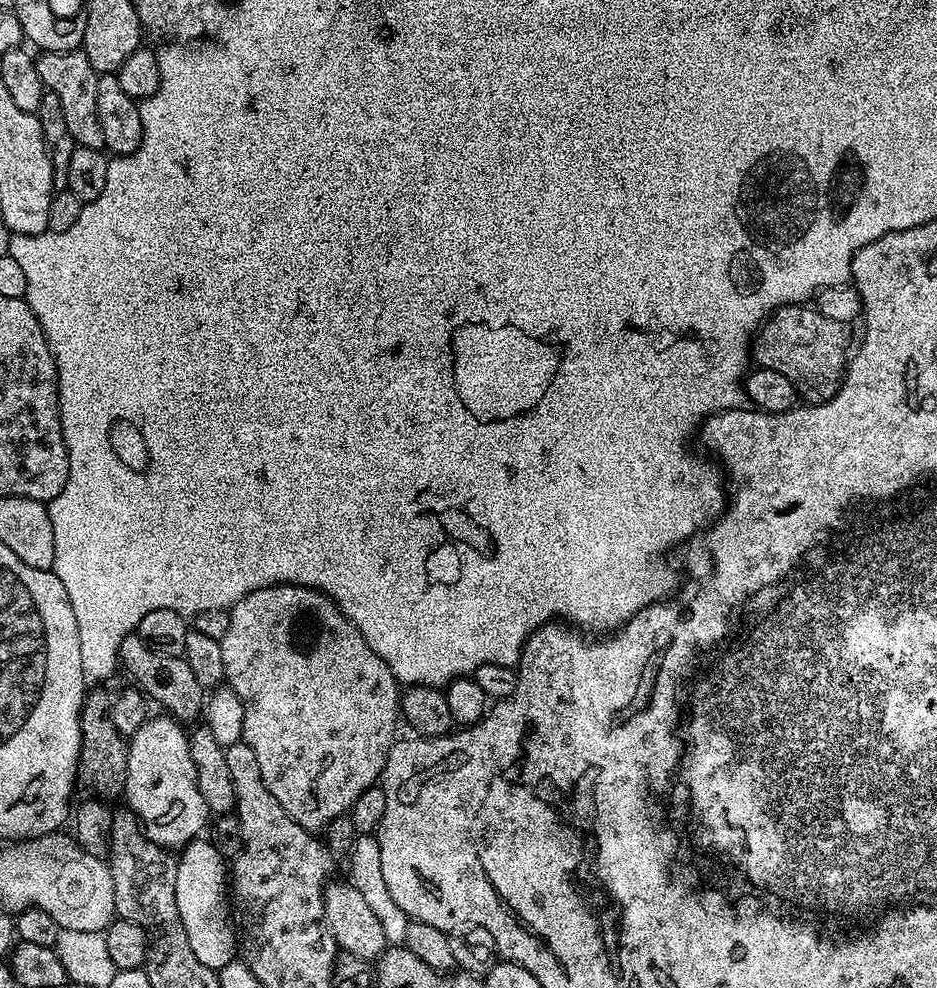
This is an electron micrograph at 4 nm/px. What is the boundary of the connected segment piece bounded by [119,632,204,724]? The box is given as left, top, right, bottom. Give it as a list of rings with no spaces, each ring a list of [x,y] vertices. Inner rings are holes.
[[[132,633],[122,640],[119,647],[119,663],[134,678],[133,683],[149,696],[149,699],[165,706],[163,708],[170,716],[181,723],[189,724],[204,710],[204,689],[194,677],[194,670],[190,669],[188,661],[181,656],[164,655],[149,647],[139,633]]]

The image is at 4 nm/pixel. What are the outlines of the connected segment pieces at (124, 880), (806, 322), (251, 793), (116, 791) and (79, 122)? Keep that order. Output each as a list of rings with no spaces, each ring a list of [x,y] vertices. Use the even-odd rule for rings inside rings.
[[[131,809],[113,815],[108,865],[114,881],[117,915],[136,924],[147,925],[146,896],[172,896],[177,892],[177,859],[173,853],[149,840]]]
[[[786,304],[773,312],[754,336],[754,360],[761,368],[786,374],[812,402],[827,402],[840,391],[846,375],[849,325],[826,318],[814,306]]]
[[[243,742],[238,744],[230,744],[224,748],[226,754],[226,767],[230,770],[230,778],[234,782],[234,790],[236,791],[236,807],[234,814],[240,819],[240,825],[242,826],[242,838],[244,839],[244,851],[239,856],[235,857],[230,864],[230,884],[326,884],[321,880],[320,876],[323,876],[325,880],[328,880],[324,875],[324,868],[334,868],[334,860],[324,860],[324,847],[323,843],[315,840],[313,833],[307,828],[303,828],[298,821],[292,820],[287,814],[286,810],[282,810],[282,806],[274,798],[274,794],[270,794],[268,787],[262,782],[262,770],[258,770],[258,758],[254,754],[254,750],[250,750],[250,746]]]
[[[103,687],[96,688],[87,693],[84,705],[80,711],[80,762],[78,776],[85,780],[92,788],[97,788],[99,795],[119,797],[124,790],[126,782],[126,770],[128,769],[128,745],[129,741],[118,730],[118,726],[112,721],[110,711],[109,693],[104,693]]]
[[[83,50],[75,52],[41,51],[35,57],[38,78],[42,78],[45,89],[58,94],[62,102],[62,114],[66,118],[66,130],[82,148],[104,148],[102,122],[98,122],[98,73],[90,66]]]

